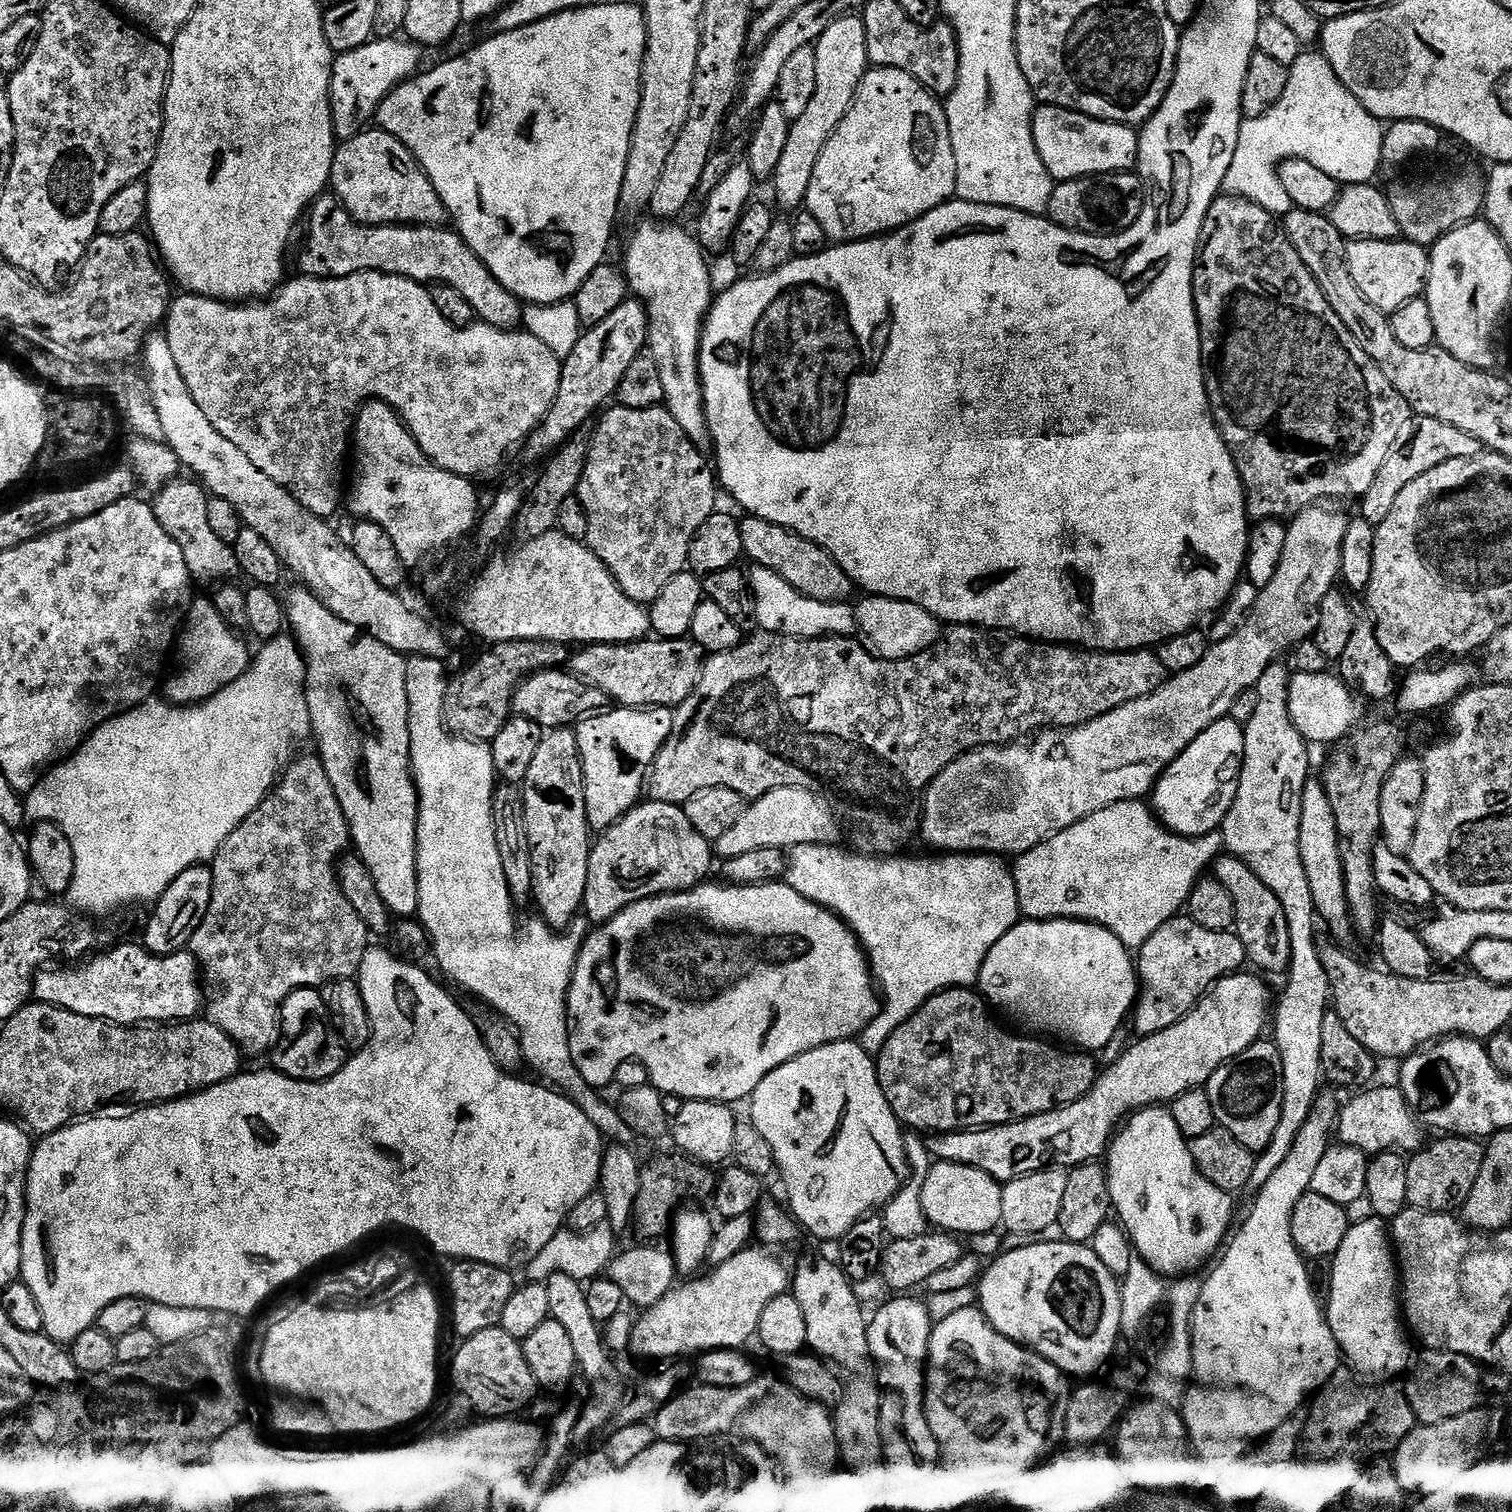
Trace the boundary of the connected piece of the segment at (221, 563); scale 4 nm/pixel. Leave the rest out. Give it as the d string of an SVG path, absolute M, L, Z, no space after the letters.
M177 478L155 493L154 507L158 522L162 522L162 530L166 530L178 546L182 546L182 558L186 558L186 566L197 585L231 581L235 577L232 575L240 572L235 547L221 542L210 530L210 522L206 519L209 493L195 479L184 479Z

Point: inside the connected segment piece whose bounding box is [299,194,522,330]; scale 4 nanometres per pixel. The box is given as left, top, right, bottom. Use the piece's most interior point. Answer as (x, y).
(337, 246)

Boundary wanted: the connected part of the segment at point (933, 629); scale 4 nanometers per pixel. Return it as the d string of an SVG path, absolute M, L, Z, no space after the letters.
M885 596L863 597L865 600L855 605L856 631L862 645L871 656L877 656L879 660L901 660L910 658L914 654L924 652L935 644L942 635L941 621L931 616L922 606L914 606L914 602L906 602L898 598L886 598Z

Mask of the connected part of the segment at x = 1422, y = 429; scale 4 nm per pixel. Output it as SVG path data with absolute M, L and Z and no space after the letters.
M1412 415L1402 426L1390 454L1386 454L1386 462L1382 462L1382 470L1378 470L1378 478L1374 478L1374 486L1359 501L1359 515L1371 524L1386 522L1386 514L1390 514L1398 494L1402 494L1405 486L1410 486L1414 478L1426 474L1426 470L1434 470L1434 466L1442 466L1442 462L1450 462L1450 458L1470 458L1482 451L1478 438L1470 438L1462 430L1450 426L1450 422L1438 422L1438 418Z

